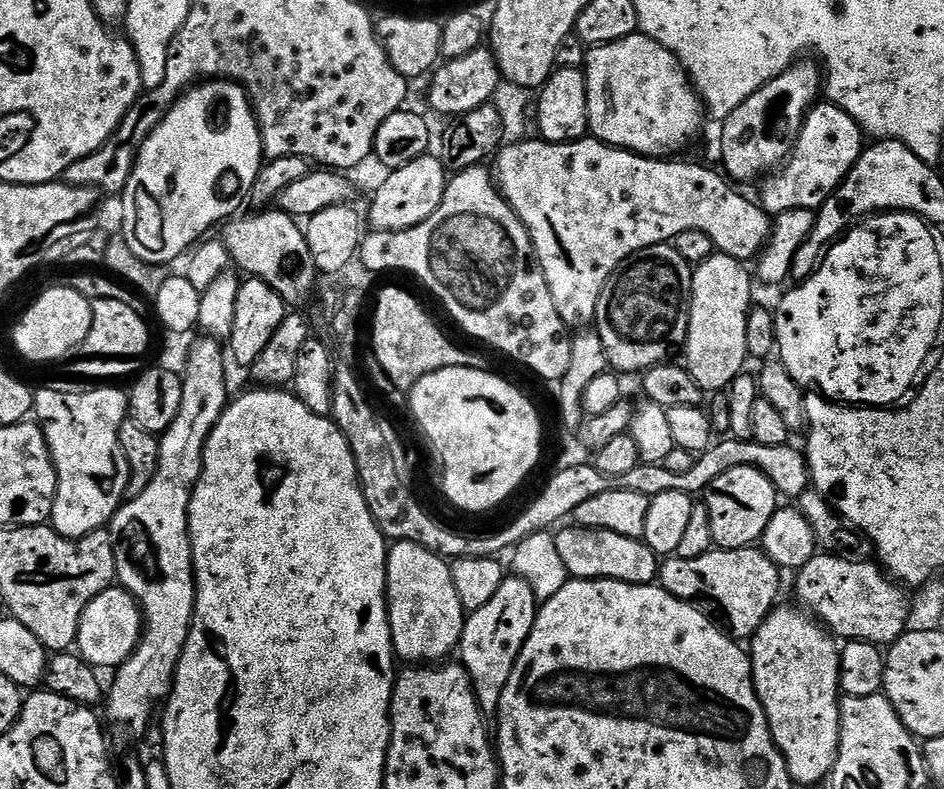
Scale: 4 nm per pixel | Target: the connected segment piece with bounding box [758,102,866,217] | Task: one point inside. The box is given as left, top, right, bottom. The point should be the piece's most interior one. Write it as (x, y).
(830, 142)

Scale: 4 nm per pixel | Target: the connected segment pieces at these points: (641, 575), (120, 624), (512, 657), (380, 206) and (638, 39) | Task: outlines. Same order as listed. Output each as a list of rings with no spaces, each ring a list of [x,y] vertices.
[[[561,527],[561,532],[556,532],[554,536],[558,555],[569,577],[577,580],[617,580],[627,584],[650,584],[657,579],[661,561],[643,539],[626,538],[626,534],[614,534],[614,530],[571,527]]]
[[[113,586],[98,594],[86,606],[80,619],[75,647],[78,655],[97,670],[115,670],[136,649],[142,631],[142,613],[136,599],[125,588]]]
[[[512,574],[505,578],[502,586],[498,586],[498,594],[494,594],[486,606],[465,619],[458,660],[468,671],[472,689],[485,714],[499,713],[506,682],[510,682],[510,674],[522,654],[526,638],[530,638],[537,611],[538,599],[534,590],[520,576]]]
[[[429,154],[422,158],[414,158],[401,168],[393,168],[382,188],[378,189],[371,197],[372,220],[377,229],[390,232],[401,232],[407,228],[418,226],[438,210],[438,206],[444,200],[444,192],[448,188],[450,179],[446,171],[443,159],[434,158]]]
[[[637,34],[613,44],[589,47],[582,71],[588,91],[588,130],[604,144],[624,148],[637,156],[672,158],[691,142],[700,123],[706,120],[706,109],[678,58],[649,36]]]

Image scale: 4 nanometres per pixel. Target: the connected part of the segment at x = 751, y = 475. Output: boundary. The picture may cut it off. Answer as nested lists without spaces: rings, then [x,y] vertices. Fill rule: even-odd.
[[[734,466],[734,470],[726,470],[726,474],[718,474],[718,478],[714,478],[714,482],[710,482],[710,486],[703,493],[702,500],[708,506],[710,534],[712,543],[717,549],[747,548],[755,545],[763,537],[766,526],[778,507],[776,488],[770,482],[770,478],[766,478],[766,474],[762,474],[762,470],[754,466]]]

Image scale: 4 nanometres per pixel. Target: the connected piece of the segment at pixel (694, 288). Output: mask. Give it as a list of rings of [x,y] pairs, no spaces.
[[[714,254],[709,260],[695,265],[690,276],[690,307],[688,314],[688,342],[686,353],[686,367],[688,372],[698,382],[698,386],[704,389],[705,393],[723,393],[725,389],[736,381],[736,377],[745,371],[744,363],[749,363],[748,347],[746,346],[746,322],[748,314],[753,307],[751,300],[751,286],[753,277],[750,275],[743,263],[729,256]]]

